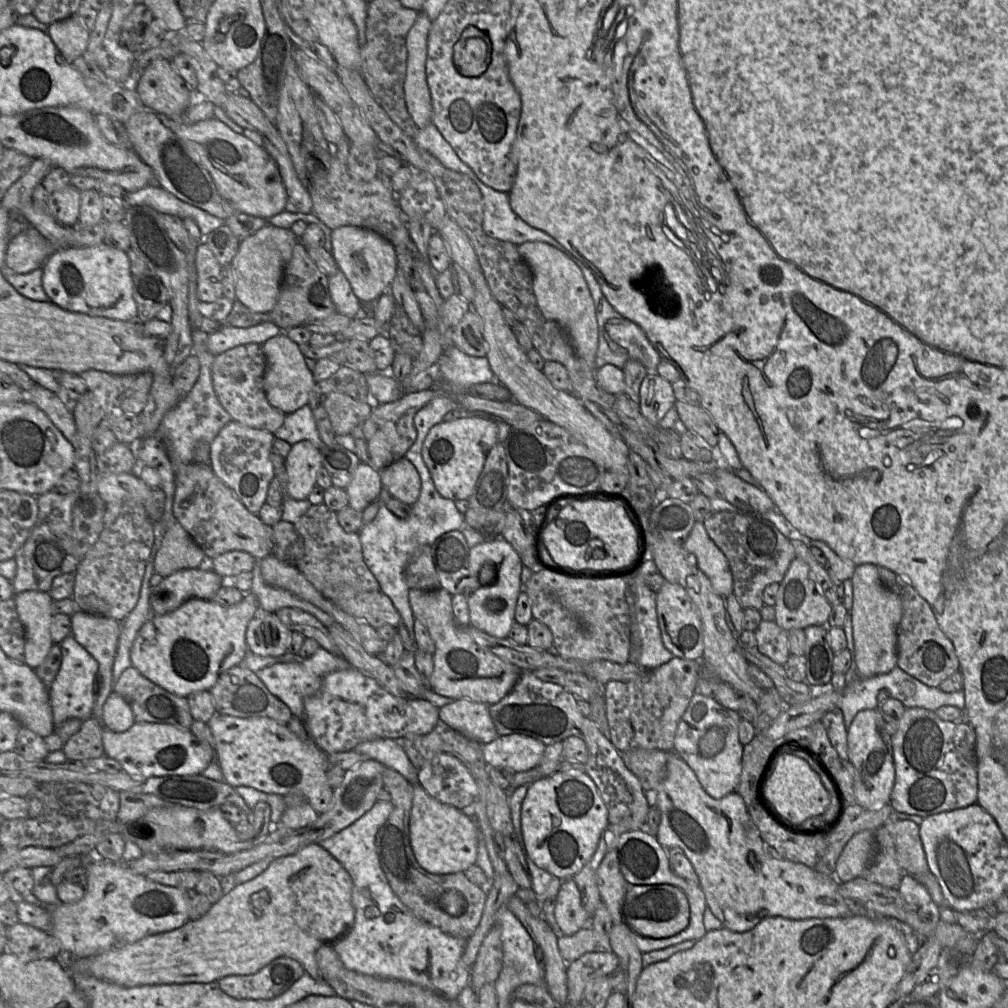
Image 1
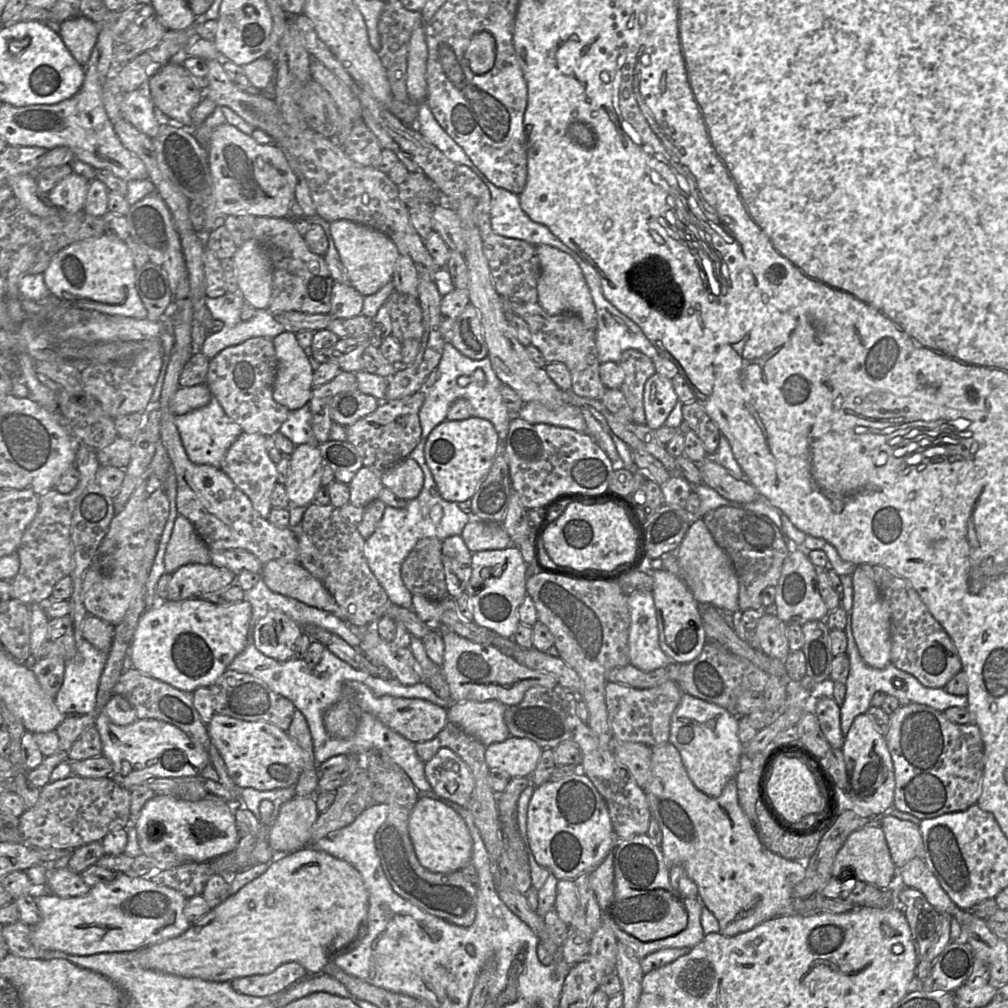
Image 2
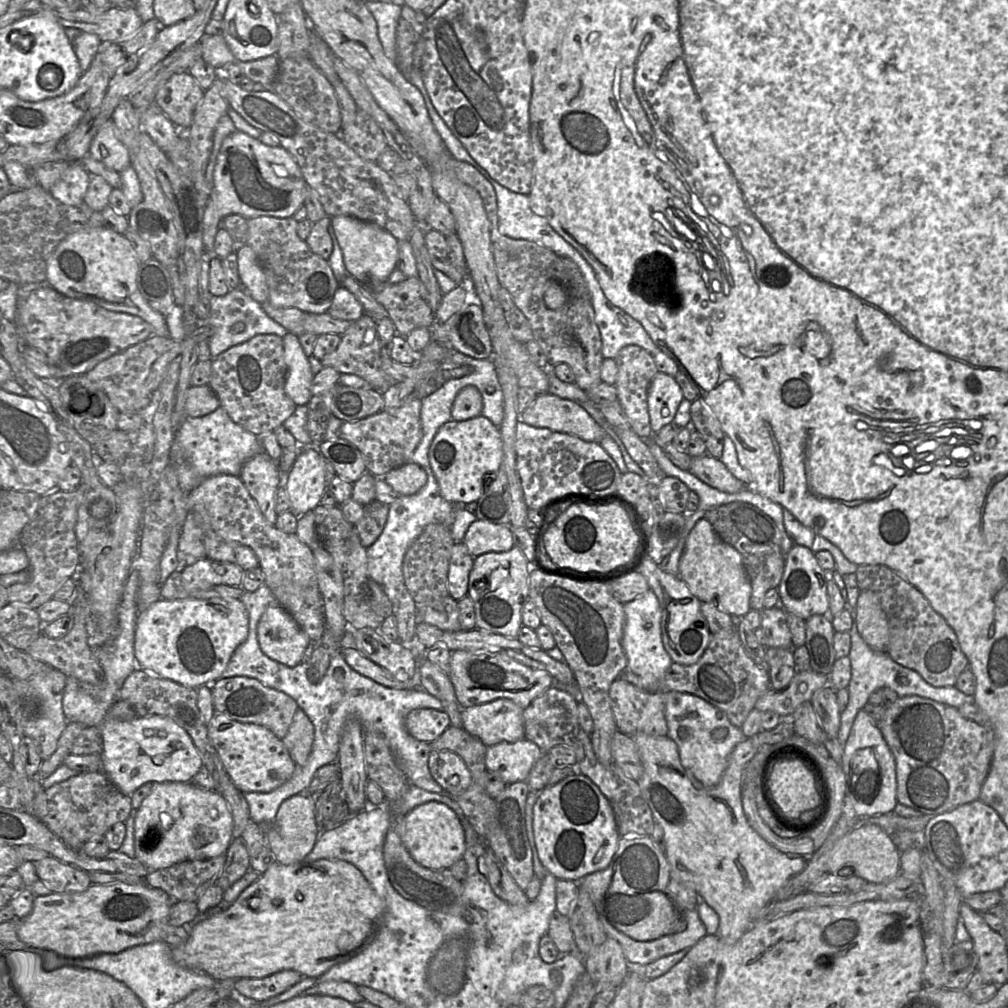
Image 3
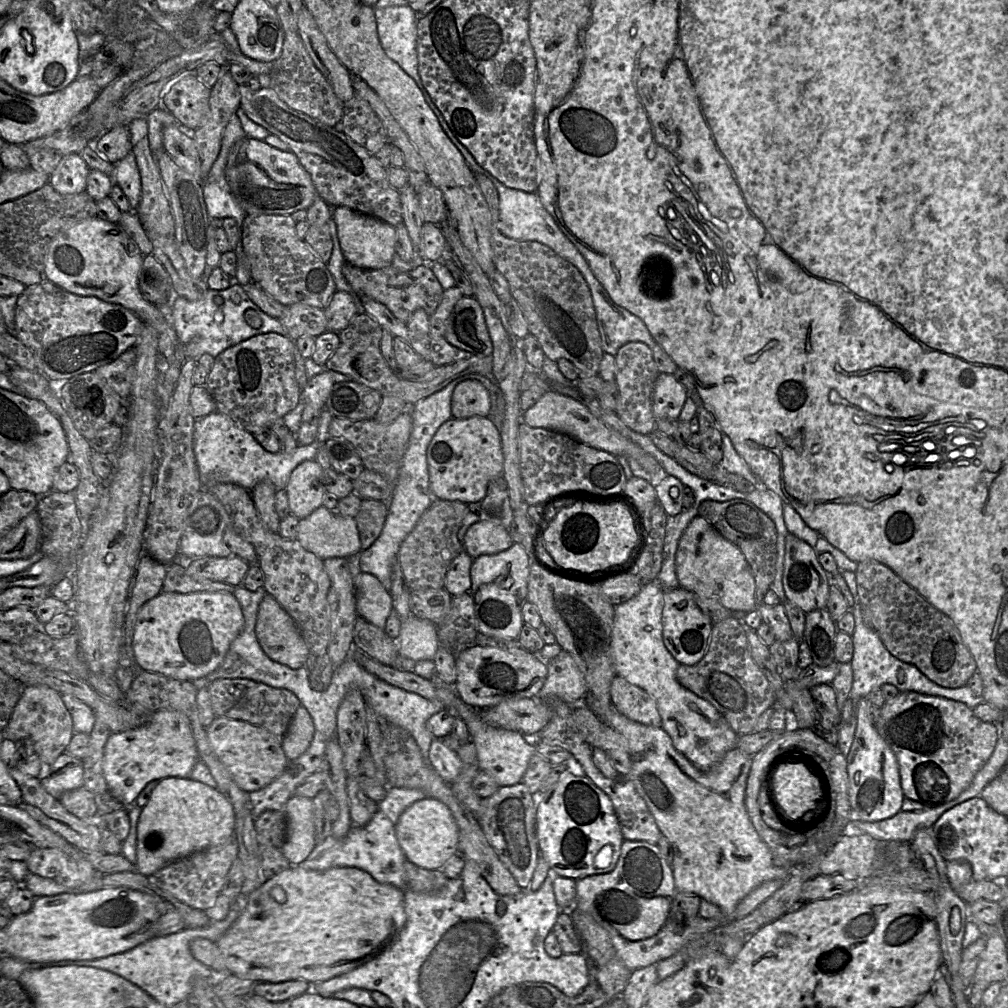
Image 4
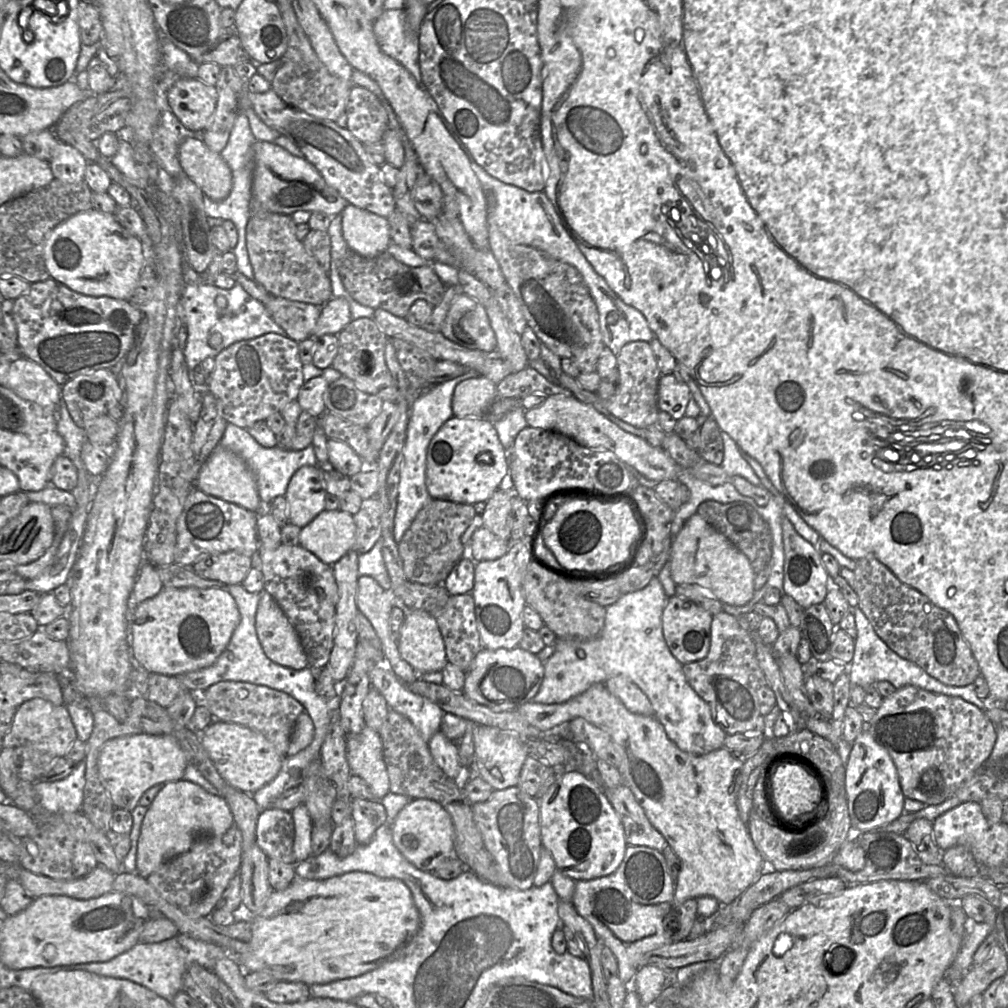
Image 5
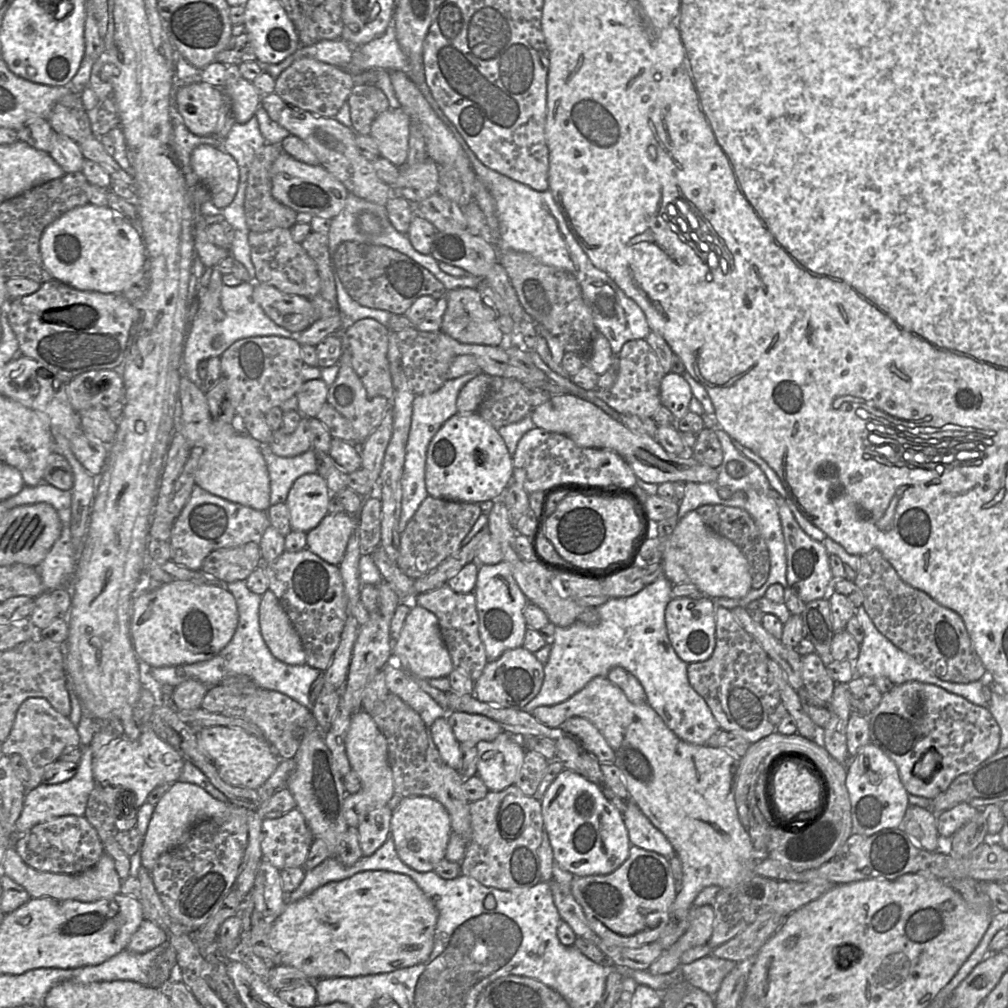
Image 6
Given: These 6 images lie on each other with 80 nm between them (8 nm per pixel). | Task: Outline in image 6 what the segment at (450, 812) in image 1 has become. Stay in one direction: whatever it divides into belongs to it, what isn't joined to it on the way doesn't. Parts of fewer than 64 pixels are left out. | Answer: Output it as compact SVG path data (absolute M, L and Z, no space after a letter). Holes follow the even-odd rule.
M428 796L404 797L393 811L391 819L391 835L399 858L410 868L418 872L434 871L438 863L445 859L446 849L452 833L450 815L437 800Z

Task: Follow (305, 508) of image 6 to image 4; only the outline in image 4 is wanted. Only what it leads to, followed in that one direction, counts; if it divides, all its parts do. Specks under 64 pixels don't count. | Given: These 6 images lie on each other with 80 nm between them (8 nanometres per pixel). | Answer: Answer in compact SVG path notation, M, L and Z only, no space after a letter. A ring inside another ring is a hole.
M315 459L304 461L292 471L285 489L290 513L299 520L306 518L323 506L324 470Z

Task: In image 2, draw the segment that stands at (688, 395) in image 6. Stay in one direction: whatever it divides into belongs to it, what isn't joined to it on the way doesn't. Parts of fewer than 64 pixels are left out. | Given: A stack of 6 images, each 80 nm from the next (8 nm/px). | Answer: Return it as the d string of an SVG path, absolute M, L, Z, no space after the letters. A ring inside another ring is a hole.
M653 374L645 383L643 394L646 425L654 431L664 426L677 402L672 381L661 374Z

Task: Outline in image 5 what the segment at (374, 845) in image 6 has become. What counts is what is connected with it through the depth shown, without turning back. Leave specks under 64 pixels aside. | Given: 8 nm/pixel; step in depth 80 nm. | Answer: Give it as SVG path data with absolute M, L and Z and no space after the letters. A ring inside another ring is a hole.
M353 797L351 816L357 843L367 845L371 842L376 830L386 823L387 812L379 801Z

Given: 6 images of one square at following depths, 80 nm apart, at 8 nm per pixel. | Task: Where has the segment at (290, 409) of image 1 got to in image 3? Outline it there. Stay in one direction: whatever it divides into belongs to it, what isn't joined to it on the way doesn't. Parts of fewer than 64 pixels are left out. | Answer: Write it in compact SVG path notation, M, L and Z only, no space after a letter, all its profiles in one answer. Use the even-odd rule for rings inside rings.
M288 332L283 336L284 359L287 366L285 393L297 406L310 401L314 377L311 366L297 335Z

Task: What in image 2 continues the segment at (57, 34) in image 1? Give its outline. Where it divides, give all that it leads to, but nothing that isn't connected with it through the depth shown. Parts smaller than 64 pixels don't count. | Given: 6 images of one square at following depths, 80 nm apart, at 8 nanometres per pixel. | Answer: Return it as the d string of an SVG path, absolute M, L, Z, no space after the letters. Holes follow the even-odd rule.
M77 15L59 24L58 33L74 59L83 67L87 64L99 32L98 23Z

